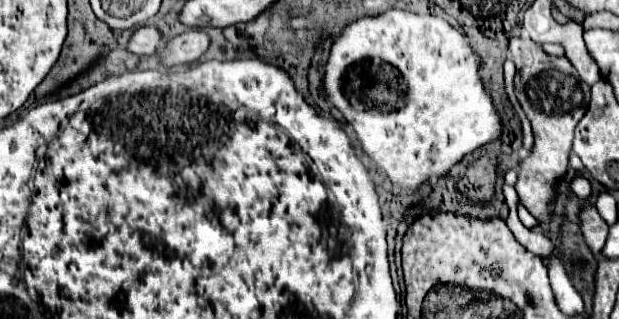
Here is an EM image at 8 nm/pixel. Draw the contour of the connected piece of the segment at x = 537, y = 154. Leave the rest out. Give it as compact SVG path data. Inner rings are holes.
M511 37L509 51L517 67L515 93L527 119L531 121L535 137L531 155L527 155L527 159L519 163L515 191L519 195L519 201L527 207L533 217L537 217L539 221L549 221L553 207L547 205L553 195L553 183L567 171L573 129L587 111L589 85L579 79L577 71L565 57L547 55L539 43L527 37Z

